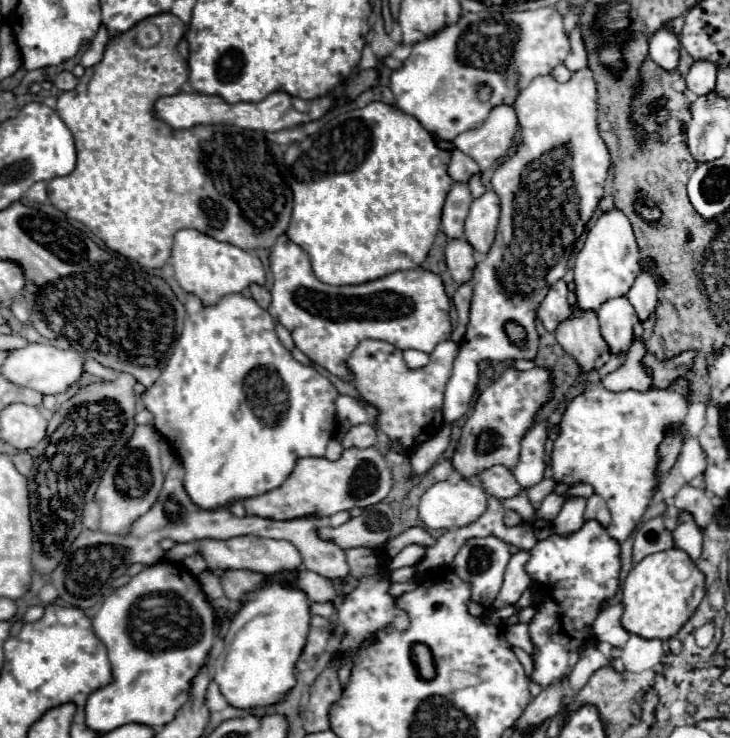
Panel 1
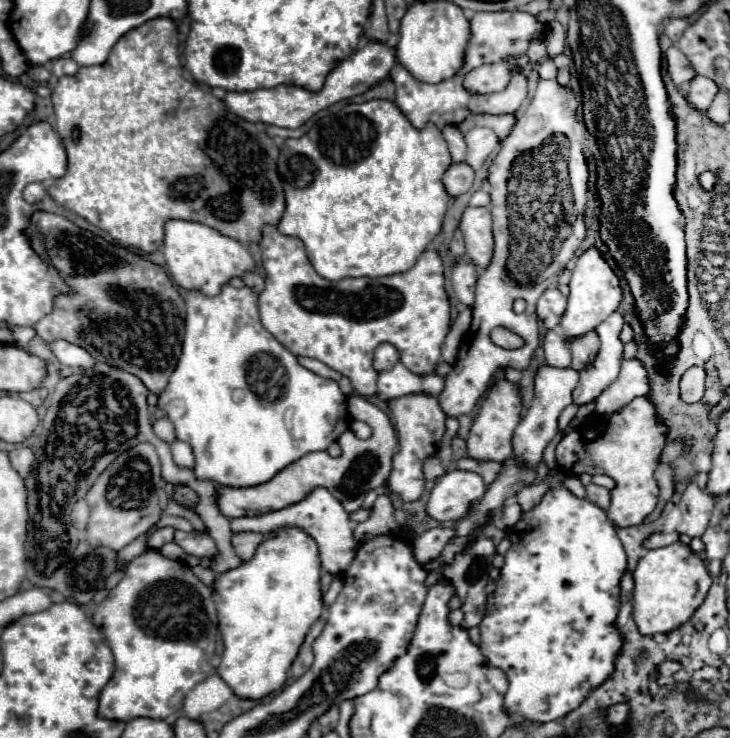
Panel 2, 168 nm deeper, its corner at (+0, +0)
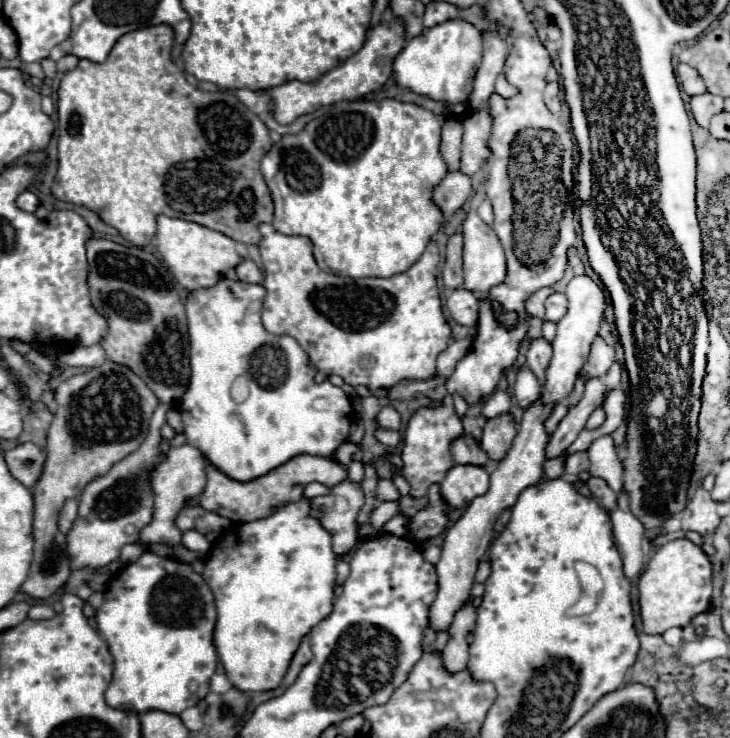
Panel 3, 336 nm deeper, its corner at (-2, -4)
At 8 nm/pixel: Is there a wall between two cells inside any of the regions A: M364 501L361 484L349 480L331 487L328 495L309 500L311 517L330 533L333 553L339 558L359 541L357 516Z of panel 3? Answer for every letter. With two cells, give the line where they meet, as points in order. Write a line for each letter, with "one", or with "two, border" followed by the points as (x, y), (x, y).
A: one

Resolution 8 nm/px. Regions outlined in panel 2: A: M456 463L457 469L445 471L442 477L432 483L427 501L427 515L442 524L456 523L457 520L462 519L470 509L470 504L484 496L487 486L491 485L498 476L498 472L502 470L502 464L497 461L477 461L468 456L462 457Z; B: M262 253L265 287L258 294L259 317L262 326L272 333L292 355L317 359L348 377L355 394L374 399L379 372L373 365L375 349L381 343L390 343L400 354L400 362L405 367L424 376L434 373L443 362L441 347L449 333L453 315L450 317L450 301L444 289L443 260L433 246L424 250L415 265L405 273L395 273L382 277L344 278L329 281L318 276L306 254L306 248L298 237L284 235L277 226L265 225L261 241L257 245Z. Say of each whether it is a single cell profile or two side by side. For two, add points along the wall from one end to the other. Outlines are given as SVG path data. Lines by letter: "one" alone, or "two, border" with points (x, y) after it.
A: two, border (457, 468), (475, 472), (486, 486)
B: one

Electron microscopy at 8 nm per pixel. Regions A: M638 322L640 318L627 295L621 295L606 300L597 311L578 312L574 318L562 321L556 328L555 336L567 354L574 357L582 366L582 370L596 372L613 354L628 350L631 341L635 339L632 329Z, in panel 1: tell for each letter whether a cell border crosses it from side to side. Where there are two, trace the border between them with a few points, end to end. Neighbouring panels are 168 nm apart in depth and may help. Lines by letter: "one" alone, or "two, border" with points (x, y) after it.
A: two, border (597, 311), (601, 334), (613, 353)

